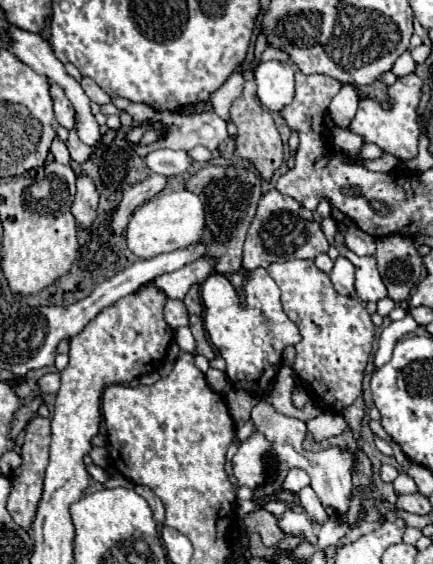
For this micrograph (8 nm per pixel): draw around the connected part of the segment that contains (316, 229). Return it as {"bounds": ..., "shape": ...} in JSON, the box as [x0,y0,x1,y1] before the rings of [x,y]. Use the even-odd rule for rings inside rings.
{"bounds":[242,190,328,278],"shape":[[[270,190],[258,202],[256,216],[248,228],[244,256],[242,256],[242,270],[246,272],[246,278],[250,278],[250,272],[254,268],[268,268],[272,262],[284,262],[294,258],[314,260],[318,254],[326,250],[328,250],[328,240],[320,230],[320,226],[314,222],[312,212],[296,204],[296,200],[292,200],[290,196],[284,196],[278,190]],[[264,242],[268,242],[268,250]]]}

